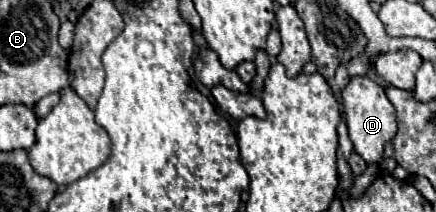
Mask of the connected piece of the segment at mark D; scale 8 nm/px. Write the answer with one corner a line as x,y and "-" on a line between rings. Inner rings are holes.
371,75
363,77
351,77
349,83
341,91
343,99
343,111
347,117
347,129
349,139
355,147
355,151
367,161
367,163
381,163
383,159
383,147
387,141
393,139
397,133
397,117
395,107
385,95
385,87

